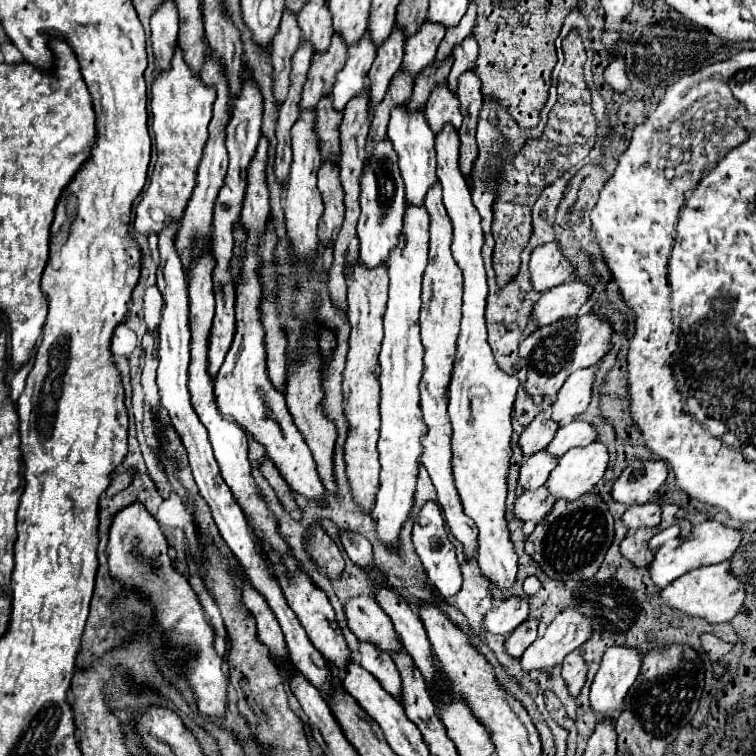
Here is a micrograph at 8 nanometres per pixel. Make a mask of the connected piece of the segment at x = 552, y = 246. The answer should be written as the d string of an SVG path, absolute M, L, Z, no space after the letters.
M555 242L533 248L529 260L531 286L535 292L547 292L553 286L559 286L569 280L573 268L563 260L559 246Z

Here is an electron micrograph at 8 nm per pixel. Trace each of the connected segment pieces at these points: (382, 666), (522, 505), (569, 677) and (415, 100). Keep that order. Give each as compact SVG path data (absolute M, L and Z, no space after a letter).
M359 642L359 652L361 652L361 666L373 674L379 684L383 686L385 692L389 692L391 696L395 696L397 700L403 700L403 688L401 688L401 676L397 672L397 666L393 664L391 656L381 652L379 648Z
M545 486L539 490L531 490L531 492L523 492L517 500L515 500L515 518L521 522L533 520L535 524L547 516L547 512L553 508L553 498L545 492Z
M573 650L571 654L565 656L563 664L561 664L561 676L567 684L567 690L573 698L579 696L583 684L585 684L585 676L587 676L587 664L583 662L579 650Z
M451 56L441 64L441 66L427 66L417 78L415 78L415 88L413 88L413 96L411 96L411 104L409 104L409 112L421 112L421 108L427 104L433 88L441 82L447 80L451 70Z

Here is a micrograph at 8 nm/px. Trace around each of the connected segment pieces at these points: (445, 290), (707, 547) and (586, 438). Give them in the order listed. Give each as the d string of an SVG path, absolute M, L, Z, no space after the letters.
M435 186L429 190L425 198L425 208L431 216L429 226L429 264L423 274L423 292L421 292L421 340L425 348L425 370L419 384L421 390L421 410L423 420L429 428L427 436L423 438L423 456L421 464L427 468L429 476L433 478L433 486L437 490L437 502L445 514L447 526L455 540L463 544L465 558L477 556L477 526L469 516L463 512L463 504L457 496L457 488L453 484L453 470L451 470L451 422L447 414L447 386L451 380L451 368L453 368L453 356L455 356L455 342L459 334L459 322L461 322L461 270L457 268L449 248L451 248L451 224L449 216L445 212L443 200L441 200L441 186Z
M707 520L699 528L695 528L689 536L675 538L673 542L669 542L669 544L661 546L659 550L655 550L655 558L649 564L651 580L653 580L653 584L659 590L663 590L669 584L673 584L679 576L683 576L685 572L691 572L691 570L701 568L701 566L725 562L725 560L729 560L735 554L737 546L739 546L739 540L741 540L741 534L737 530L725 528L719 522L715 522L715 520Z
M573 420L569 422L567 426L561 426L559 432L553 436L553 440L549 442L549 446L545 448L549 454L553 454L553 458L559 458L563 456L569 448L575 448L575 446L589 446L593 440L595 440L597 432L591 424L587 422L579 422L579 420Z

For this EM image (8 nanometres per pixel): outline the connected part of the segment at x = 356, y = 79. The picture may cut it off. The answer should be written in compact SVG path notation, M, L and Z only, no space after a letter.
M369 34L361 38L357 46L349 48L347 62L343 70L337 74L337 82L333 88L333 108L339 112L345 110L345 104L359 96L367 88L367 74L375 60L375 46L369 40Z

